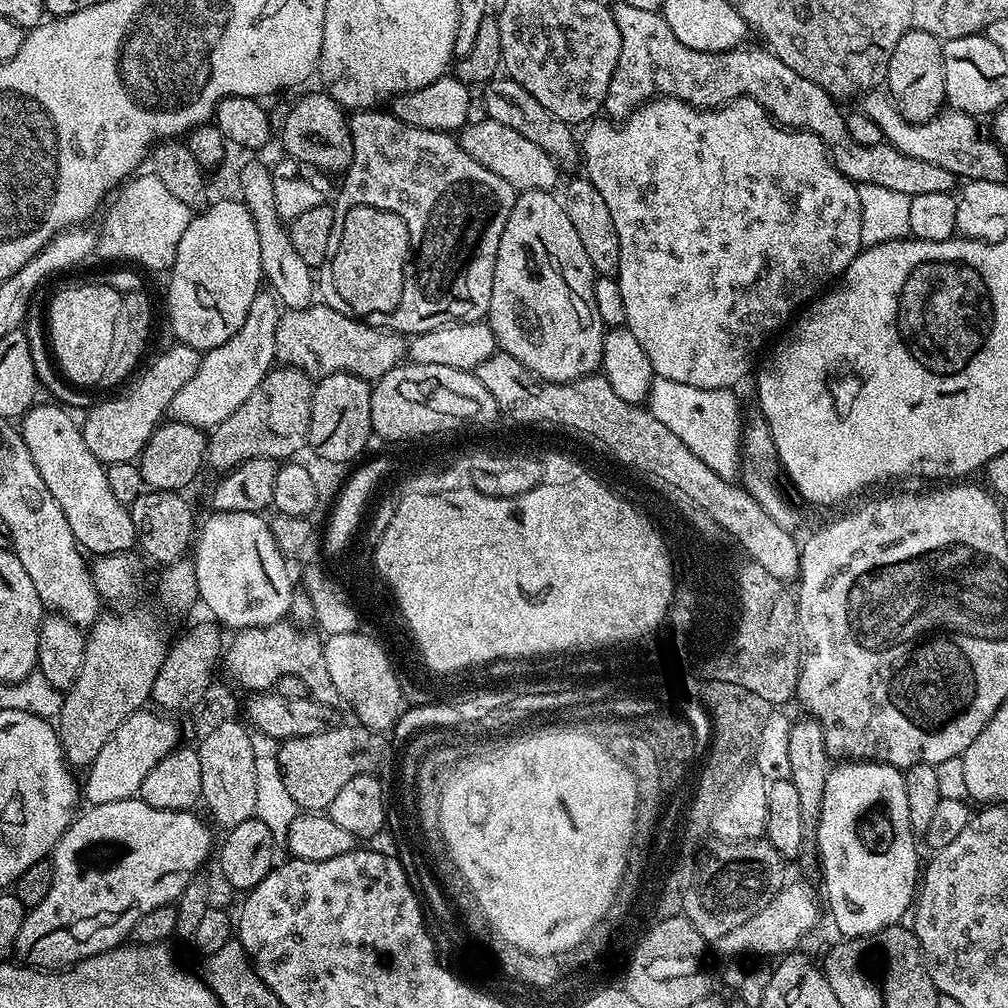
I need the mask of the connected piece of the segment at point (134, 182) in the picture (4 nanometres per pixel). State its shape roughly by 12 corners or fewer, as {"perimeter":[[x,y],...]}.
{"perimeter":[[159,176],[122,187],[96,254],[169,271],[192,210]]}

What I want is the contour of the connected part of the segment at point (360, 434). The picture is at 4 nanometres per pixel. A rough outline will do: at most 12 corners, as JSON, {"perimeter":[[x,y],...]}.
{"perimeter":[[349,372],[312,389],[307,447],[332,464],[359,461],[372,384]]}

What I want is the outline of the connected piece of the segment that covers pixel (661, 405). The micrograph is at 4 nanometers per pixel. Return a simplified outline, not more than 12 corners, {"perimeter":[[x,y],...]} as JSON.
{"perimeter":[[656,376],[646,407],[714,474],[742,468],[732,388]]}

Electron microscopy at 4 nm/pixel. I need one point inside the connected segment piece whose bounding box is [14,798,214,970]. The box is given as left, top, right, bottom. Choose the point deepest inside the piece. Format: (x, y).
(117, 861)

